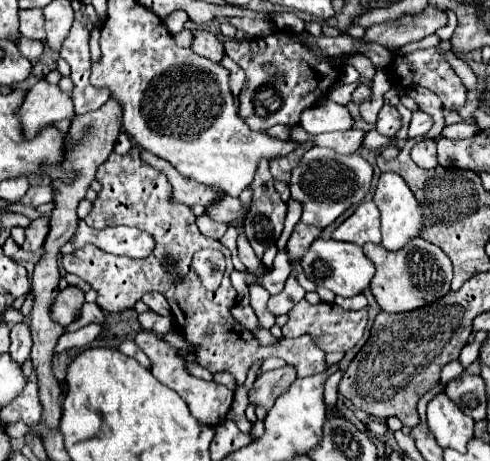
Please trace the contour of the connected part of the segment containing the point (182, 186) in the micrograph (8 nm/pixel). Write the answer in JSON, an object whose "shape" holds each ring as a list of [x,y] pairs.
{"shape":[[[141,151],[141,157],[143,157],[143,161],[147,161],[147,165],[151,165],[167,175],[167,179],[171,181],[173,193],[175,193],[175,201],[179,201],[183,205],[199,203],[199,205],[207,207],[209,203],[213,203],[219,197],[217,193],[213,193],[205,185],[199,185],[197,181],[191,181],[187,177],[181,177],[181,173],[177,173],[177,169],[173,165],[169,165],[169,161],[163,161],[161,157],[157,157],[149,151]]]}

